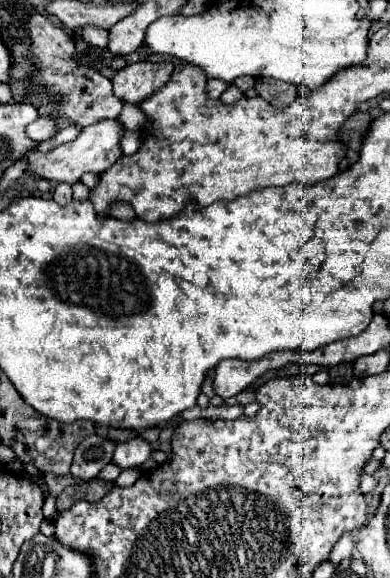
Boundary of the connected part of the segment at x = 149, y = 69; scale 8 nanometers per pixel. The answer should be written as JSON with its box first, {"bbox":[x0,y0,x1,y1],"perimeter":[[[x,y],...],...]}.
{"bbox":[113,62,173,104],"perimeter":[[[135,62],[121,68],[113,76],[113,94],[131,104],[139,104],[155,90],[169,82],[173,72],[171,62]]]}

